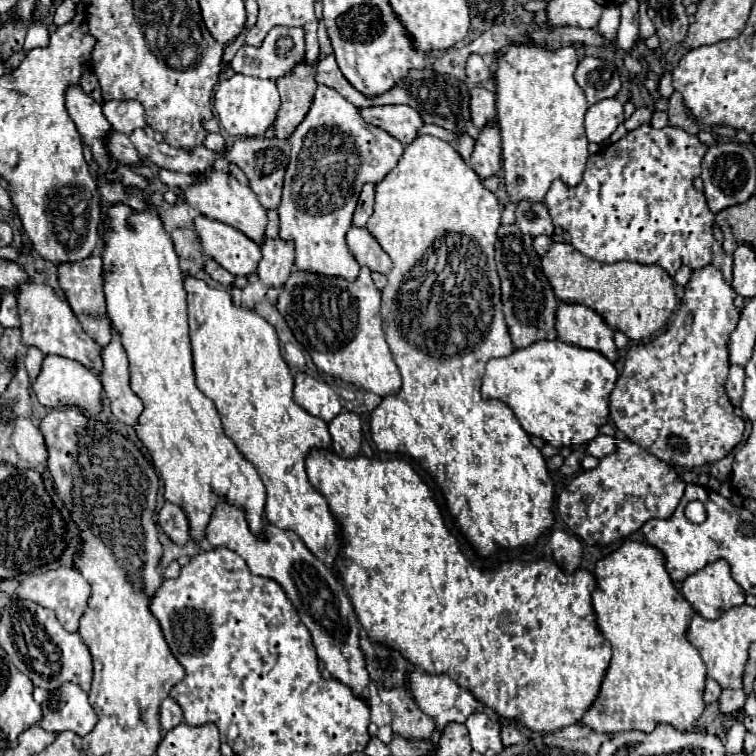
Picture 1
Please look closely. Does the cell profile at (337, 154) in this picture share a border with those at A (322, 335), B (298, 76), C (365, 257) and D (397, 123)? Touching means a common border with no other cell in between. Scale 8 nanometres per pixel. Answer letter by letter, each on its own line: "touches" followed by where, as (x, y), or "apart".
A: touches (329, 274)
B: touches (306, 113)
C: touches (348, 247)
D: touches (380, 128)

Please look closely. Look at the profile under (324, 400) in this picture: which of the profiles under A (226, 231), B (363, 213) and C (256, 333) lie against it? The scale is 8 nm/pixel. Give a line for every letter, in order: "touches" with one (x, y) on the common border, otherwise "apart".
A: apart
B: apart
C: touches (302, 406)

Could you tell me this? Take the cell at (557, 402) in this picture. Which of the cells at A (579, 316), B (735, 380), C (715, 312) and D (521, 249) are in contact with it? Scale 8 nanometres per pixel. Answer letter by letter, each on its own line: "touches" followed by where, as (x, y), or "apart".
A: touches (587, 348)
B: apart
C: touches (610, 393)
D: touches (535, 342)

